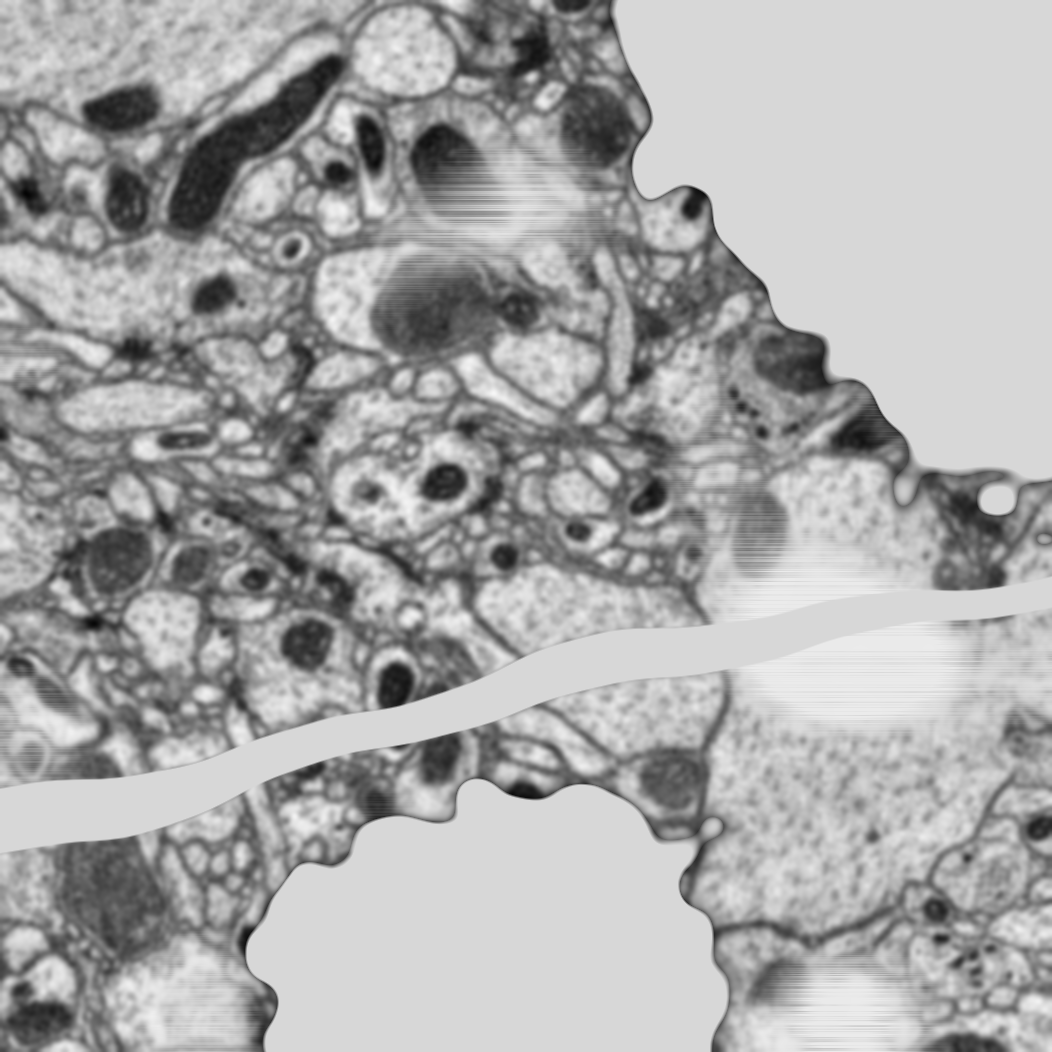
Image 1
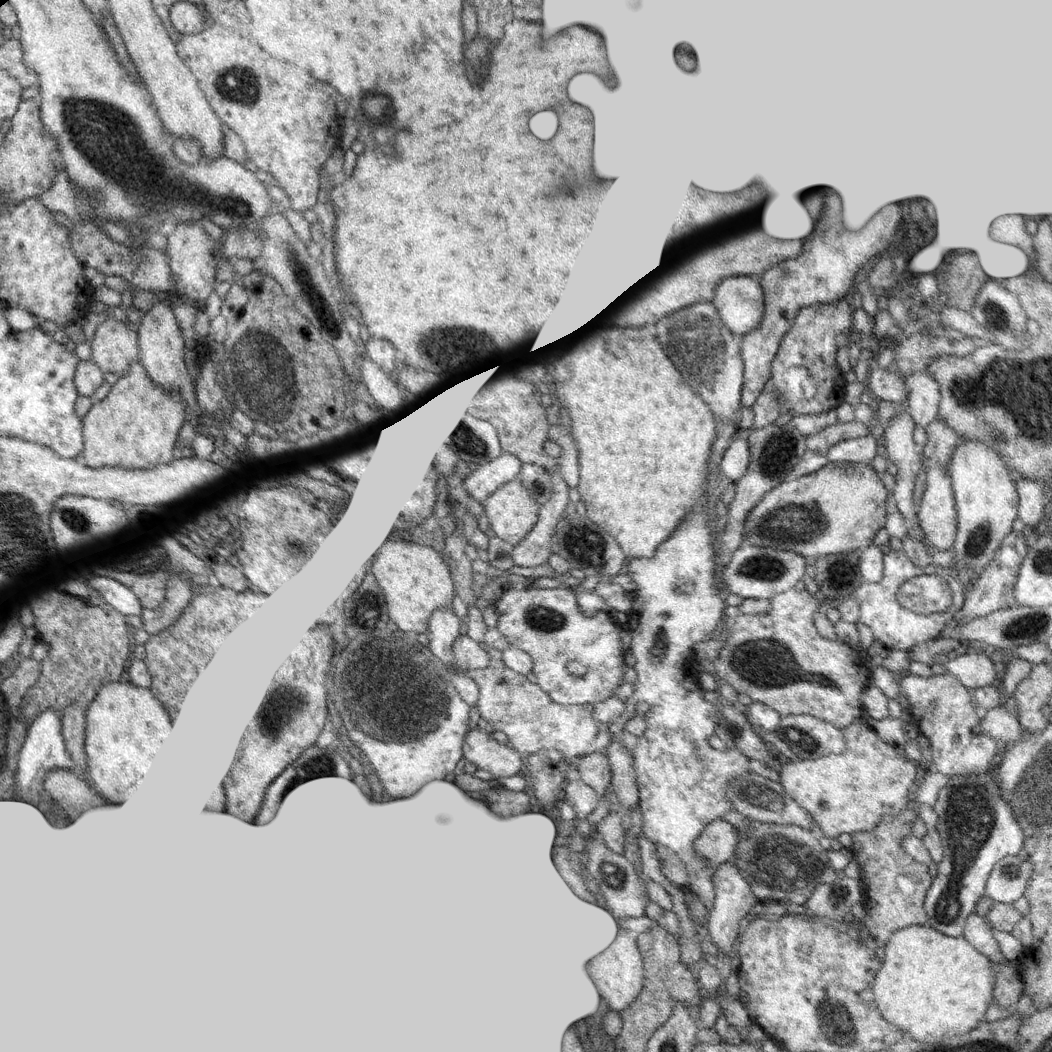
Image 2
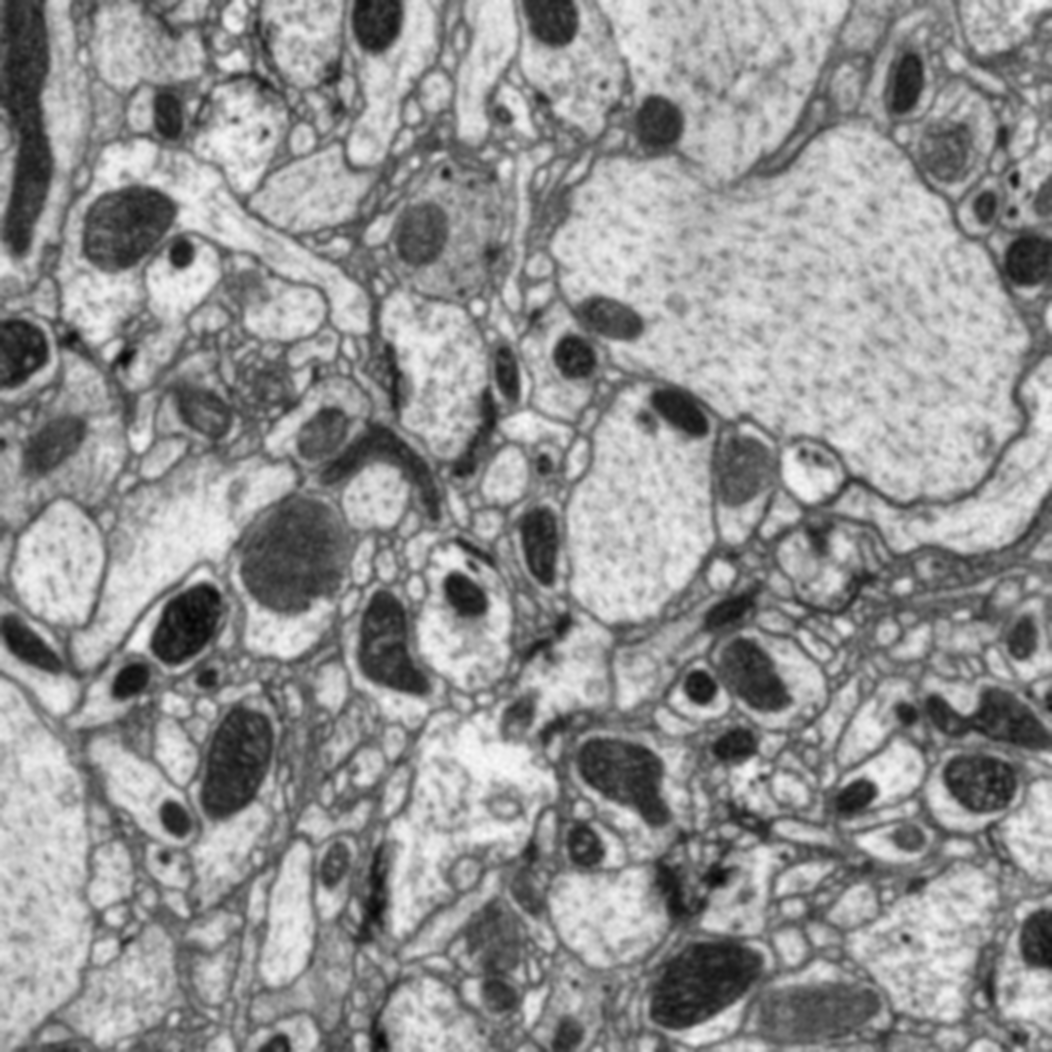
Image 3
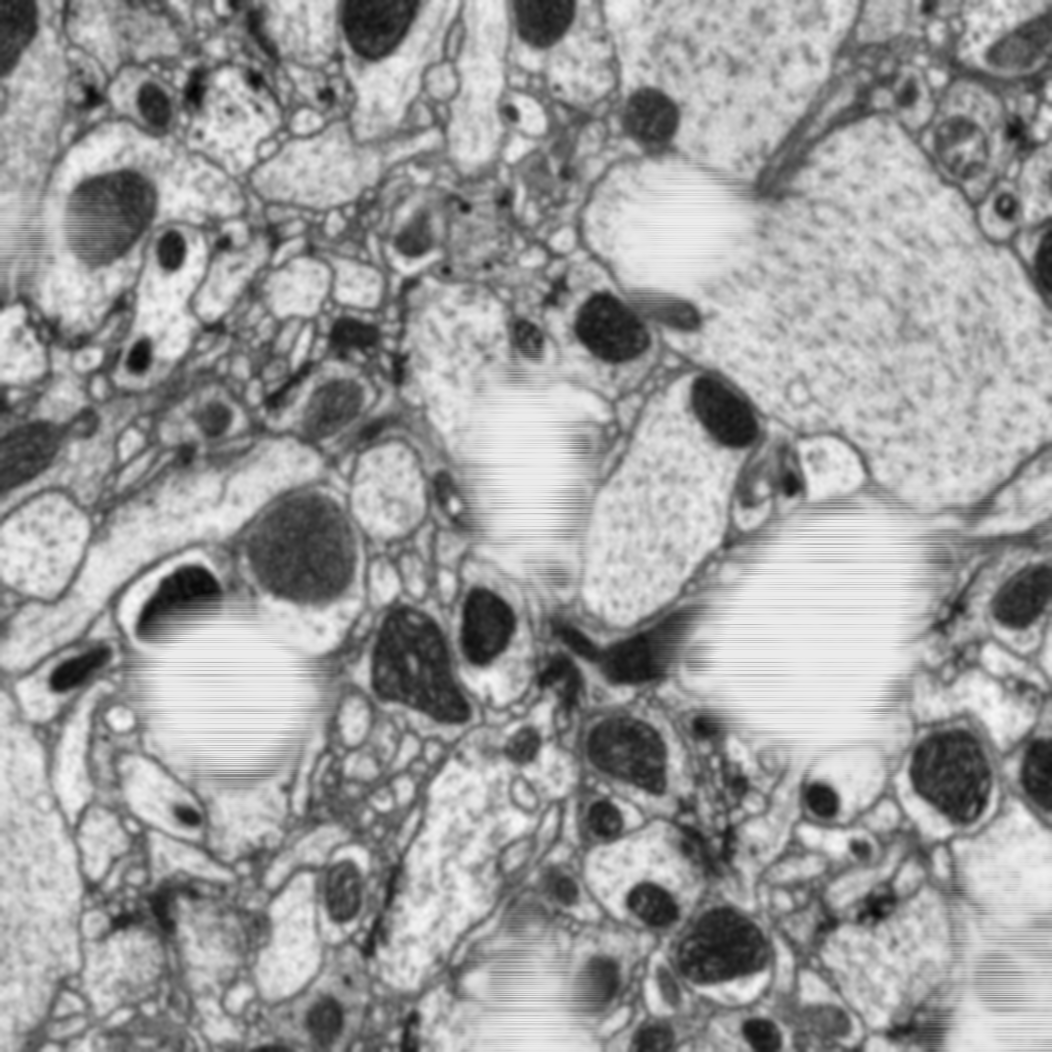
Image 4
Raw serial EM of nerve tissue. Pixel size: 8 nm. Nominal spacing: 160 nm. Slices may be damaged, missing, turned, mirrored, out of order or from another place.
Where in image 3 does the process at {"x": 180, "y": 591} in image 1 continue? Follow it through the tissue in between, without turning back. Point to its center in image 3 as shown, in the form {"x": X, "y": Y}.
{"x": 610, "y": 919}

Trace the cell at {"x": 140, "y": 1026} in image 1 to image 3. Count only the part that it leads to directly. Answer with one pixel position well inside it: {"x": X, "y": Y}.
{"x": 926, "y": 948}

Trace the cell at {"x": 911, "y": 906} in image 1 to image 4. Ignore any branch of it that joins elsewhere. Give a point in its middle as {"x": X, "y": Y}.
{"x": 1002, "y": 212}

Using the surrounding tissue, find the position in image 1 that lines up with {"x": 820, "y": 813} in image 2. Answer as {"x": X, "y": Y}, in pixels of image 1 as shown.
{"x": 150, "y": 611}

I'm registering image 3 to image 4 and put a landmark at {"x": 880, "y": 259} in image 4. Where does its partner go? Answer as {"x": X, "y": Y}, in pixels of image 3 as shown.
{"x": 856, "y": 255}

